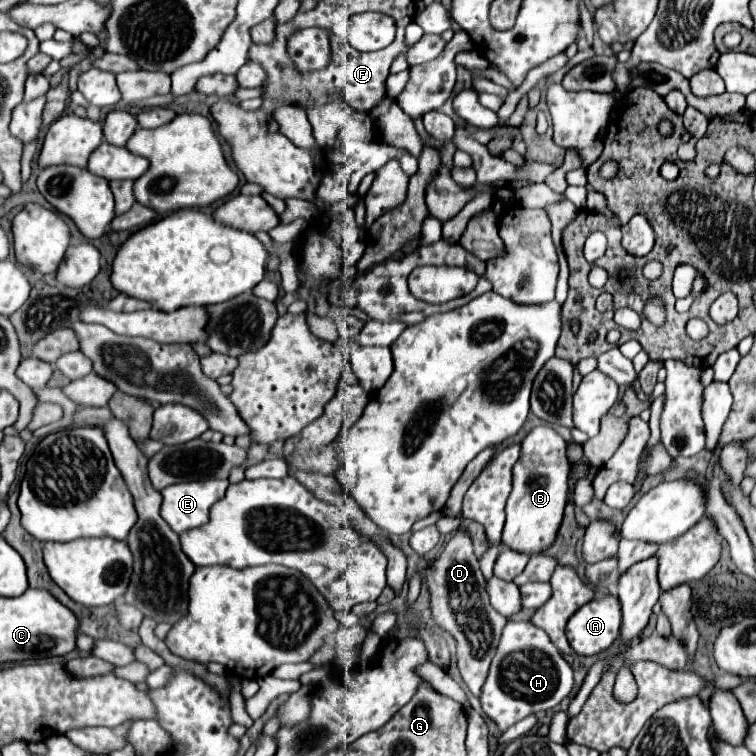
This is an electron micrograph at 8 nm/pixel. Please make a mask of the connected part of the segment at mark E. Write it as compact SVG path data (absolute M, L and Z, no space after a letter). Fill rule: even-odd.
M228 480L172 484L160 492L162 494L160 516L176 534L202 526L208 522L210 506L224 496L228 484L230 484Z

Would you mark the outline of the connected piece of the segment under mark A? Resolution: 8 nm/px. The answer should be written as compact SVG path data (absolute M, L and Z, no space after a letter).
M600 596L584 604L566 624L566 638L578 656L608 650L620 634L622 610L616 596Z

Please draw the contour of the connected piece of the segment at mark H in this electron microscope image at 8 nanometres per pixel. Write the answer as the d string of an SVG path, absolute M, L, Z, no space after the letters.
M508 620L502 630L496 656L490 664L488 678L480 694L480 704L484 714L496 722L500 732L504 732L528 714L558 706L570 694L572 686L572 668L560 650L550 642L546 632L530 622Z

